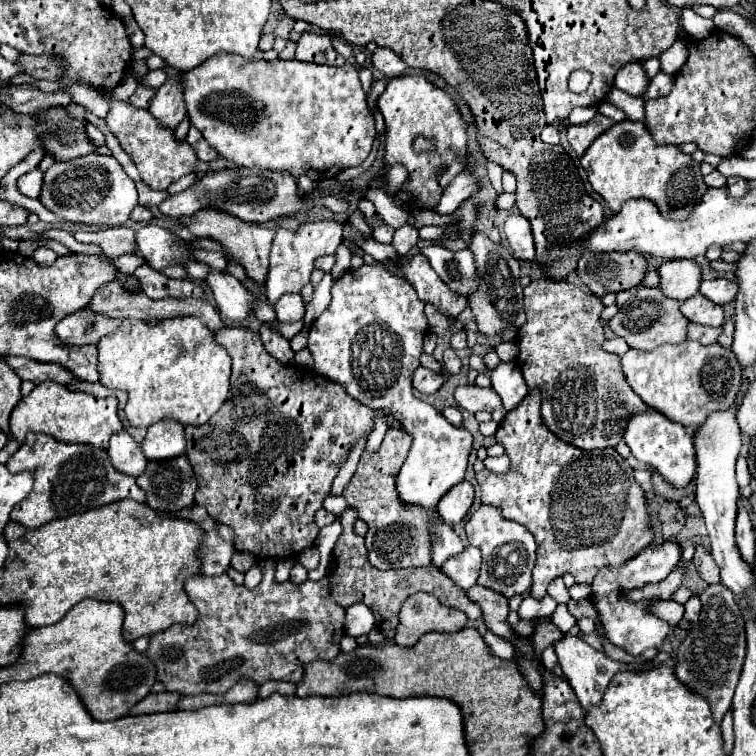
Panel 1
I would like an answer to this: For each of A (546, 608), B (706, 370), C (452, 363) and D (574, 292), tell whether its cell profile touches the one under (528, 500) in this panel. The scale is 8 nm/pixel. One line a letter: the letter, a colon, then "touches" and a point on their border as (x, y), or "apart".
A: touches (538, 597)
B: apart
C: apart
D: touches (555, 434)

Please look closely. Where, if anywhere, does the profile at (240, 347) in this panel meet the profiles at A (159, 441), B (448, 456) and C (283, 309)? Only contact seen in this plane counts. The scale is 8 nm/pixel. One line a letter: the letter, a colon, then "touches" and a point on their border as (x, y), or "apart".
A: touches (185, 439)
B: touches (357, 399)
C: apart

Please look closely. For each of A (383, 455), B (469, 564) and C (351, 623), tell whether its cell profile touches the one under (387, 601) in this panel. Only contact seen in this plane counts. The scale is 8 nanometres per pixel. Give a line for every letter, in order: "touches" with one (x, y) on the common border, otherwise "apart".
A: touches (389, 568)
B: touches (452, 579)
C: touches (367, 607)

